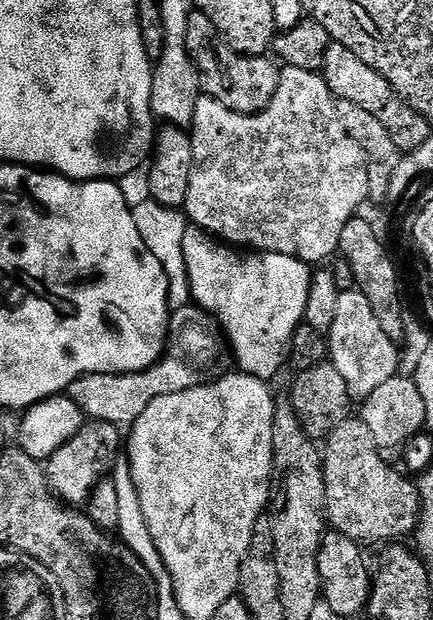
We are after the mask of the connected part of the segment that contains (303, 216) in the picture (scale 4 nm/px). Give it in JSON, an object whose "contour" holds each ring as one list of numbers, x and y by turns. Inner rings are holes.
{"contour":[[284,67,279,73,277,94,273,94,273,98,264,112,256,112,253,116,234,112,225,106,221,106,221,102,217,102,213,97,200,95,197,102,197,110,193,114,189,135,193,146,193,174,189,178,185,215,194,227,204,228,212,236,226,242,228,245,238,246,243,250,276,252,277,254,285,254,286,256,303,260,306,264,312,266,322,265,324,262,330,261,339,252,341,230,344,229,347,222,357,216,360,211,358,208,363,203,368,203,371,195,365,150,361,150,361,146,357,146,357,142,353,142,353,138,349,138,349,134,345,134,345,126,341,126,339,115,337,114,336,98,329,90,329,86,324,82,322,75,317,72],[285,203,288,206,288,212,292,216,288,220,281,220,277,217,276,208,277,205]]}

